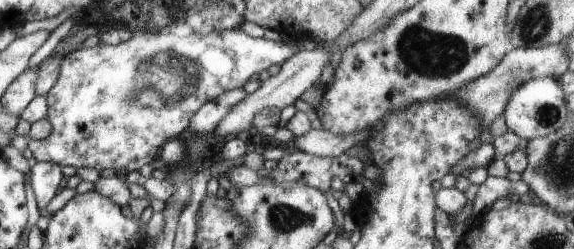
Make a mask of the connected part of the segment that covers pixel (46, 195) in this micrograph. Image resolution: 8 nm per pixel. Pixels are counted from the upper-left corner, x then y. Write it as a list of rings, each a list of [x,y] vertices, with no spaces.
[[[32,161],[29,170],[29,182],[35,195],[37,209],[43,214],[45,205],[56,195],[60,185],[60,166],[52,162]]]

